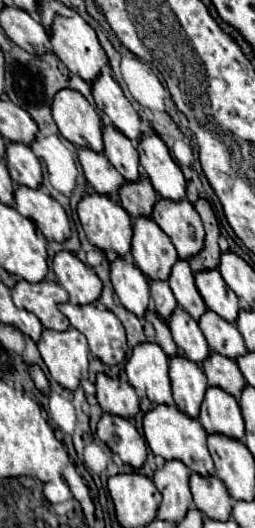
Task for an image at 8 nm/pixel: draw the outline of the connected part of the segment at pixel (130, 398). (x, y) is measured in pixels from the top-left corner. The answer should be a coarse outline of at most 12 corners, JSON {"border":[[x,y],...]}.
{"border":[[97,375],[97,401],[105,413],[131,419],[139,413],[135,389]]}

